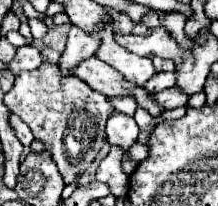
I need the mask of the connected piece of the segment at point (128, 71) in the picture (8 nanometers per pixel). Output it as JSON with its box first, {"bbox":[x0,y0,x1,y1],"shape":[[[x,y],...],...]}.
{"bbox":[91,26,155,86],"shape":[[[105,26],[99,32],[91,32],[91,36],[93,38],[101,36],[101,46],[95,52],[95,56],[99,60],[107,62],[109,66],[113,66],[115,70],[119,70],[129,82],[133,82],[137,86],[143,86],[155,74],[155,66],[153,66],[153,62],[149,58],[137,56],[137,54],[125,50],[123,46],[119,46],[113,40],[111,26]]]}

